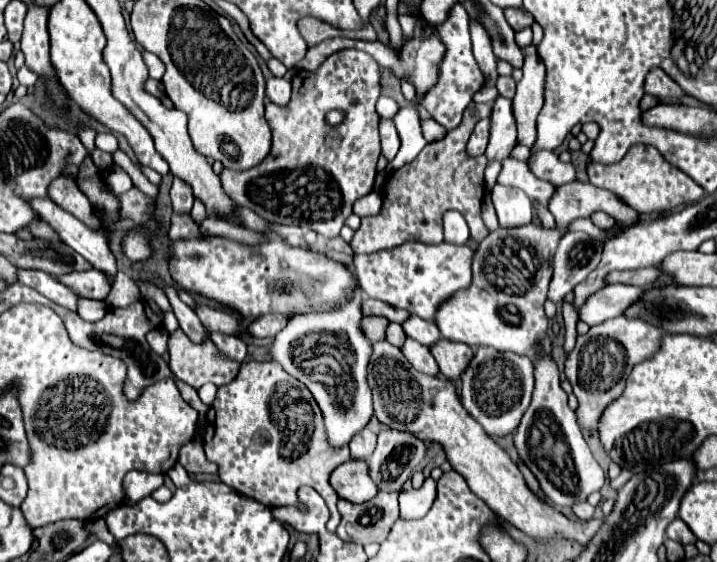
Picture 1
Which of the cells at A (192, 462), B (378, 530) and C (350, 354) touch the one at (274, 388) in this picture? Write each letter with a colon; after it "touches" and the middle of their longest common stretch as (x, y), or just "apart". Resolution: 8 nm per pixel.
A: touches (208, 459)
B: touches (339, 514)
C: touches (315, 402)

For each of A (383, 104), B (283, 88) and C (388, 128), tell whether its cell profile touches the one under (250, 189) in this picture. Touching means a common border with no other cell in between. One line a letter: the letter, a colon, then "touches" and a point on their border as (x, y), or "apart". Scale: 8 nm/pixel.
A: touches (375, 108)
B: touches (289, 99)
C: touches (379, 137)

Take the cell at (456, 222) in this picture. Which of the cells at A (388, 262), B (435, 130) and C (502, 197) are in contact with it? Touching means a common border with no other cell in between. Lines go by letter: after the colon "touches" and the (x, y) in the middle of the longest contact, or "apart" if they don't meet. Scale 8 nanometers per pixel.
A: touches (455, 244)
B: apart
C: apart

